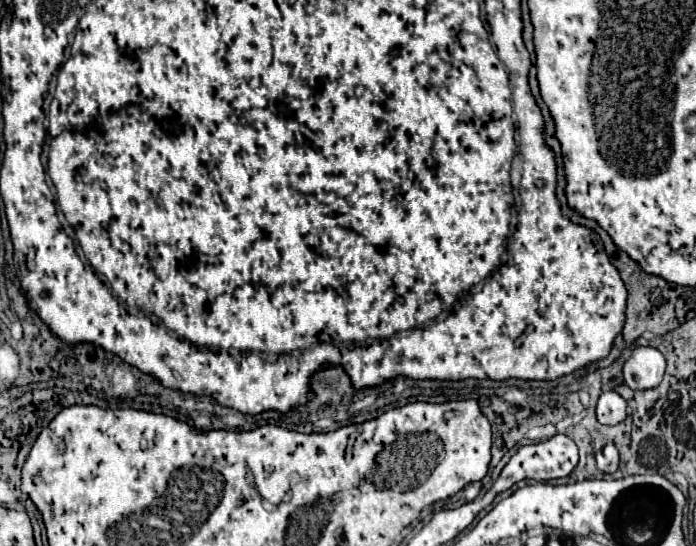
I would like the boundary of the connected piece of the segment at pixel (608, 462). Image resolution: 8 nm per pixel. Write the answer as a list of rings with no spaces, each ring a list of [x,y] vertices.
[[[607,444],[603,446],[599,452],[597,452],[597,468],[601,472],[607,472],[607,474],[613,474],[617,468],[619,468],[619,452],[613,444]]]

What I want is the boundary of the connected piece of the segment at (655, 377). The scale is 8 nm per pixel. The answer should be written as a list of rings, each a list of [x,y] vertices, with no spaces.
[[[637,346],[623,366],[624,383],[632,390],[659,386],[665,374],[665,358],[653,346]]]

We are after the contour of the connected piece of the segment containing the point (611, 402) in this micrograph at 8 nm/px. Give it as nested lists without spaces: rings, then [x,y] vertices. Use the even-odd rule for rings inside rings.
[[[603,392],[597,402],[597,420],[601,424],[619,424],[627,418],[627,402],[615,392]]]

